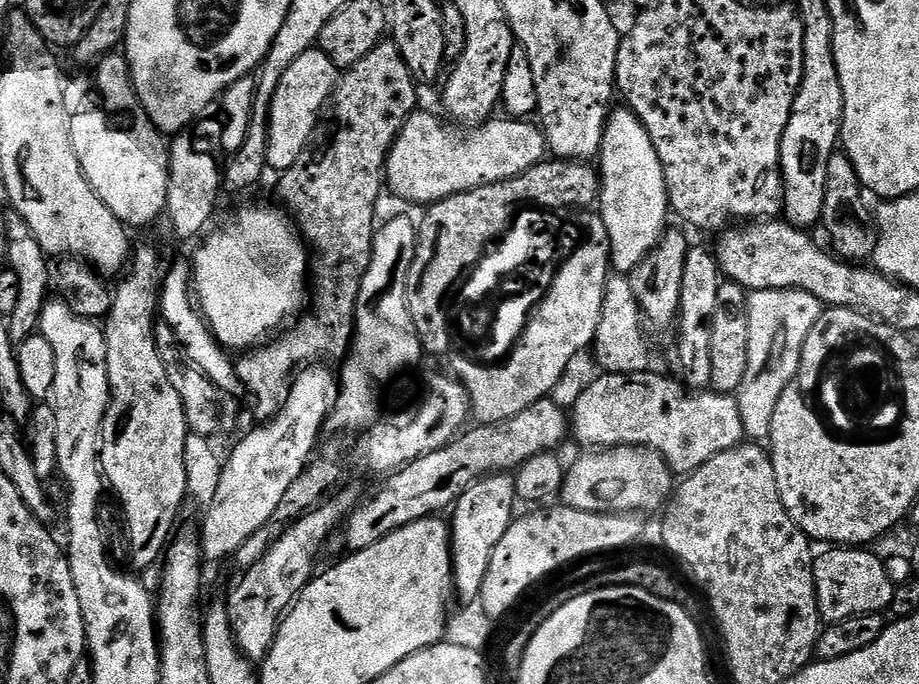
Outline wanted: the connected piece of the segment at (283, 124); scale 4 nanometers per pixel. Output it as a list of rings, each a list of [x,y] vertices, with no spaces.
[[[319,47],[311,48],[298,62],[282,74],[282,82],[278,82],[278,90],[272,99],[272,107],[268,117],[268,168],[287,170],[294,166],[298,154],[308,145],[318,121],[326,105],[331,101],[332,91],[338,83],[338,69]]]

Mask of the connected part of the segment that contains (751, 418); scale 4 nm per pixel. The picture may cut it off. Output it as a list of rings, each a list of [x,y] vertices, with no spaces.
[[[775,288],[749,295],[750,358],[746,361],[746,378],[742,378],[742,386],[734,393],[742,414],[744,434],[749,441],[768,440],[778,398],[782,398],[782,390],[786,390],[794,374],[798,374],[806,334],[810,334],[814,322],[818,322],[821,311],[820,300],[799,288]]]

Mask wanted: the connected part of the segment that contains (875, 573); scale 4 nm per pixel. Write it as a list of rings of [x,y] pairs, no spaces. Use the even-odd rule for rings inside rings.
[[[832,546],[827,550],[824,550],[824,553],[822,553],[821,556],[819,553],[819,555],[815,557],[812,565],[812,573],[814,574],[814,582],[816,583],[816,597],[818,598],[818,610],[820,611],[821,621],[827,622],[828,624],[837,624],[846,618],[854,618],[858,614],[866,614],[867,612],[883,613],[885,610],[890,608],[891,600],[894,598],[897,585],[893,584],[892,580],[886,574],[886,570],[884,569],[884,560],[881,559],[881,557],[876,557],[874,553],[868,551],[872,550],[865,550],[860,546]]]

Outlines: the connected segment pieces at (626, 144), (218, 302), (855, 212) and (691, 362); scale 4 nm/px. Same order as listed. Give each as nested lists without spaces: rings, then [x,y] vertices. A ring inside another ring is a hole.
[[[618,108],[609,115],[608,124],[604,127],[598,157],[598,211],[612,247],[611,267],[617,273],[627,274],[632,272],[642,262],[642,258],[646,258],[646,254],[650,254],[650,250],[654,250],[657,242],[664,237],[669,227],[670,205],[662,162],[658,162],[658,150],[654,150],[654,142],[650,142],[646,126],[642,126],[642,122],[632,113],[631,108]]]
[[[279,207],[276,208],[238,209],[237,212],[197,250],[196,257],[190,260],[190,280],[194,285],[194,299],[200,309],[201,316],[203,316],[204,321],[208,323],[208,329],[216,335],[217,342],[219,342],[223,348],[229,350],[235,350],[235,348],[240,348],[239,350],[251,350],[265,343],[265,341],[275,333],[272,331],[280,327],[280,329],[283,329],[285,325],[289,323],[287,320],[304,304],[304,287],[306,287],[307,284],[309,287],[310,284],[310,252],[295,223],[293,223]]]
[[[837,150],[830,158],[830,166],[826,170],[826,202],[822,228],[828,231],[831,251],[845,262],[868,262],[876,254],[878,229],[873,209],[864,205],[864,196],[866,197],[865,189],[850,158],[844,151]]]
[[[700,246],[691,247],[687,254],[686,268],[682,276],[682,296],[679,298],[679,314],[676,331],[676,352],[680,364],[680,380],[689,391],[703,391],[710,386],[711,355],[710,330],[713,326],[717,294],[722,283],[722,273],[715,255]]]

